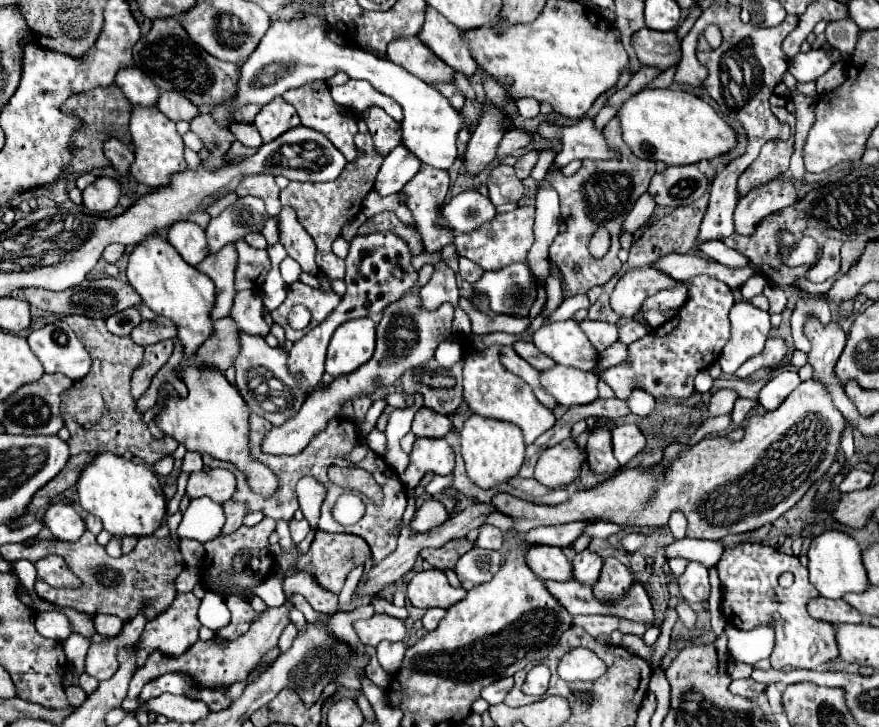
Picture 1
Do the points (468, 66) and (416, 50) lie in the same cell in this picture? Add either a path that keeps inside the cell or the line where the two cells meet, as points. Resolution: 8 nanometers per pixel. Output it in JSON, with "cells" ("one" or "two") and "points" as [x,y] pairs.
{"cells":"two","points":[[416,35],[423,44],[426,44],[435,53],[435,56],[443,60],[454,72]]}

